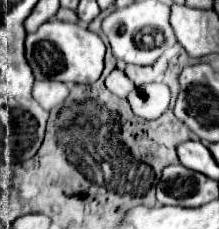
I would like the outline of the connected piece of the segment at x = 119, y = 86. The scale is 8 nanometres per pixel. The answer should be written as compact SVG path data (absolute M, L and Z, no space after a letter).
M114 69L108 77L106 77L106 87L118 95L118 97L128 97L130 89L134 89L134 83L120 71L120 69Z

